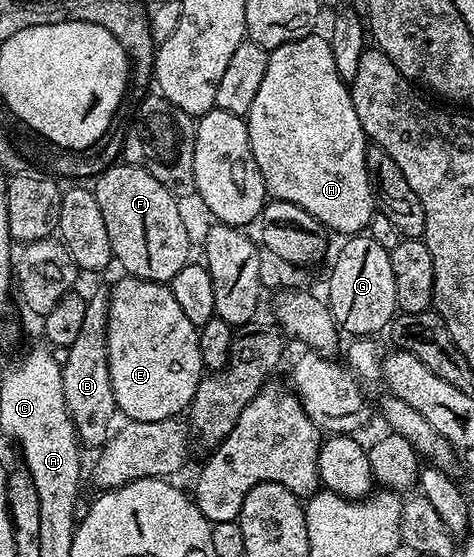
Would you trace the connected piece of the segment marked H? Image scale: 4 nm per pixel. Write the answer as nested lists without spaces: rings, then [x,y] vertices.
[[[313,33],[302,37],[298,41],[290,41],[286,45],[273,47],[268,51],[266,77],[262,77],[262,85],[258,89],[258,94],[254,96],[254,105],[250,105],[246,122],[248,124],[248,136],[250,137],[250,149],[254,153],[254,161],[264,178],[264,190],[272,199],[290,201],[290,205],[298,205],[302,209],[306,209],[306,213],[313,215],[329,232],[337,231],[340,237],[351,237],[367,228],[368,222],[370,222],[378,207],[372,190],[372,182],[368,179],[368,170],[366,169],[366,153],[370,143],[358,121],[358,113],[354,113],[354,101],[352,100],[349,84],[344,83],[342,77],[338,77],[338,69],[334,69],[332,44],[325,36],[323,39],[320,33]]]

